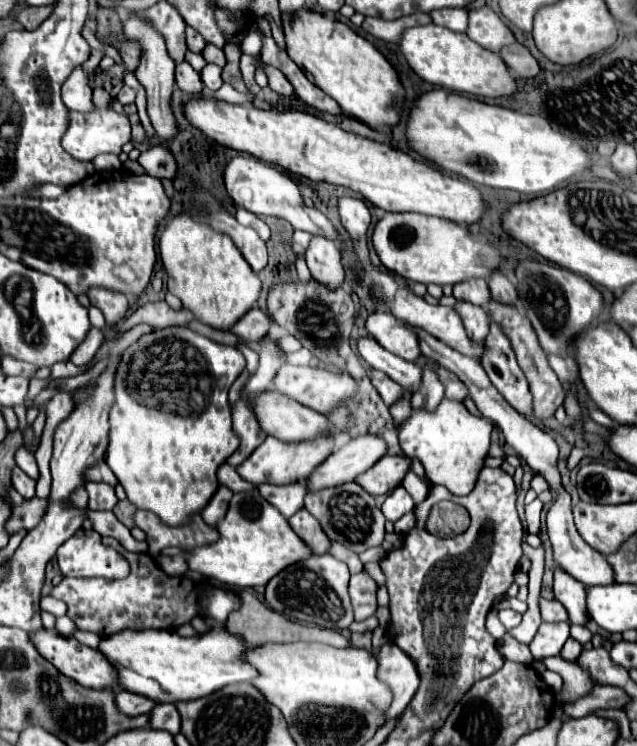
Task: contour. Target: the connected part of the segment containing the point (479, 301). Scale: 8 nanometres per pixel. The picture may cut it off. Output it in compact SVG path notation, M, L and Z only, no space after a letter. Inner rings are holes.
M467 279L463 283L457 283L453 285L453 295L455 299L463 299L473 305L487 305L491 299L485 279Z

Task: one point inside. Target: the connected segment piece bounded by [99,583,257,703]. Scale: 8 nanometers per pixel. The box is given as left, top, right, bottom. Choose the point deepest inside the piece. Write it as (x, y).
(161, 665)

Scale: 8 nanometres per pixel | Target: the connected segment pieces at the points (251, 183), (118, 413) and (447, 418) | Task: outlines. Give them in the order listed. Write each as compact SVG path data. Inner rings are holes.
M233 157L231 163L227 165L225 169L225 187L227 187L227 193L229 197L245 207L247 211L255 213L255 215L273 215L273 217L281 217L281 219L287 219L295 229L301 229L301 231L307 231L315 237L325 237L325 239L331 239L335 241L337 245L341 245L339 241L339 233L337 229L331 225L331 221L317 209L309 209L301 195L299 195L299 189L297 185L281 171L277 171L275 167L271 167L269 163L265 161L259 161L257 157Z
M167 327L167 329L153 331L149 335L143 335L137 343L133 343L131 347L127 347L123 351L121 363L117 369L117 377L115 377L115 405L109 415L111 433L109 433L109 447L107 447L107 465L111 467L111 471L115 473L119 483L123 485L127 499L137 509L145 509L145 511L159 515L161 521L167 525L185 525L185 523L189 523L189 519L193 515L199 515L199 511L205 507L205 503L209 503L209 499L213 497L213 491L217 491L217 487L219 487L219 481L215 475L217 469L237 449L237 435L233 435L233 429L231 429L231 407L227 401L227 393L243 369L245 369L245 357L239 349L215 343L215 341L211 341L191 329L183 329L183 327Z
M443 399L433 413L427 413L425 409L413 411L399 429L399 443L407 457L417 457L423 463L431 485L443 485L453 495L463 497L473 491L477 477L485 467L491 445L491 431L493 423L483 421L481 417L473 417L461 401Z

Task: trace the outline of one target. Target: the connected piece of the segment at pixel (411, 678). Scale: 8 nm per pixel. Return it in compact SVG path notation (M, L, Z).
M385 643L377 653L377 679L387 683L393 695L391 707L383 713L385 723L389 719L395 719L411 701L419 687L419 675L417 667L413 667L411 659L395 645L395 643Z

